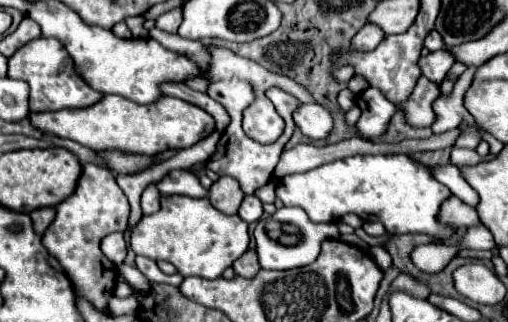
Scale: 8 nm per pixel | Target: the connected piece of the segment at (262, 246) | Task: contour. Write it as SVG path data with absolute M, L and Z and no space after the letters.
M279 208L271 216L263 216L255 228L259 264L265 270L291 270L311 264L319 256L319 246L327 238L339 238L335 224L315 224L301 208Z

